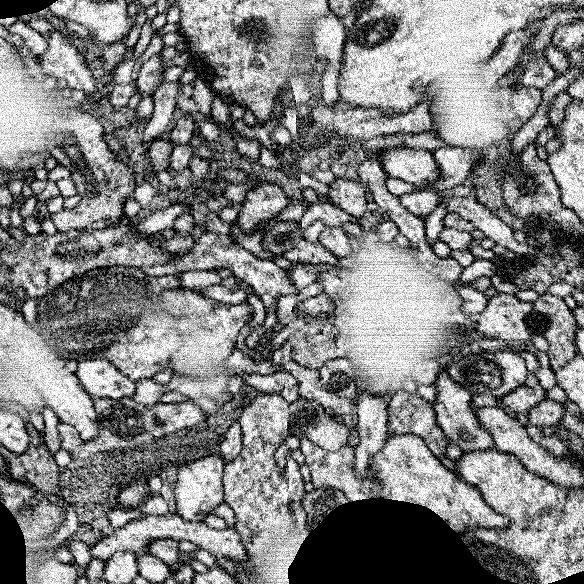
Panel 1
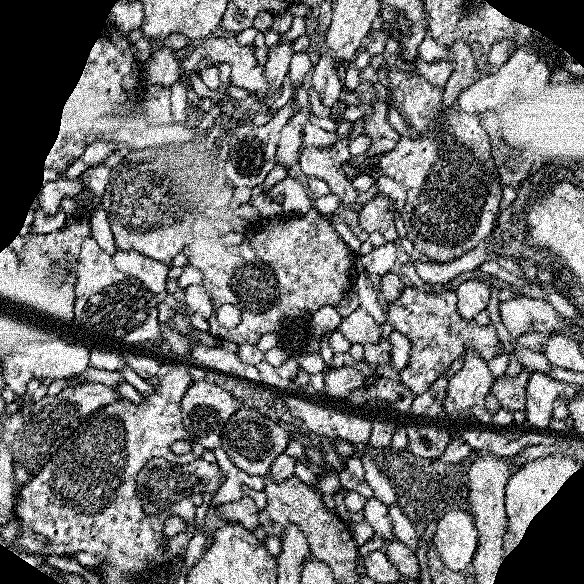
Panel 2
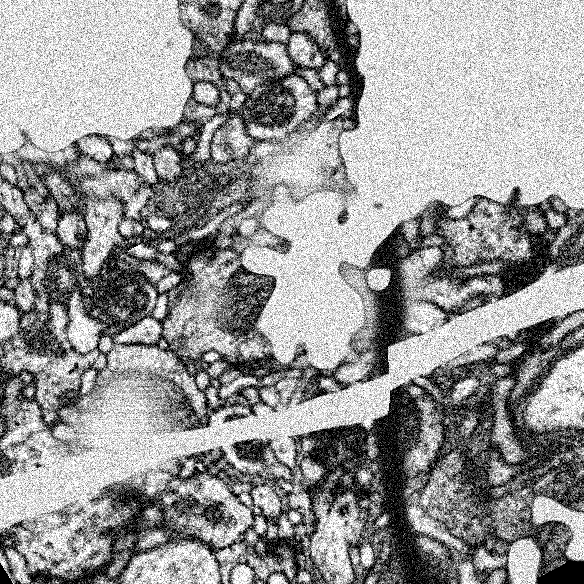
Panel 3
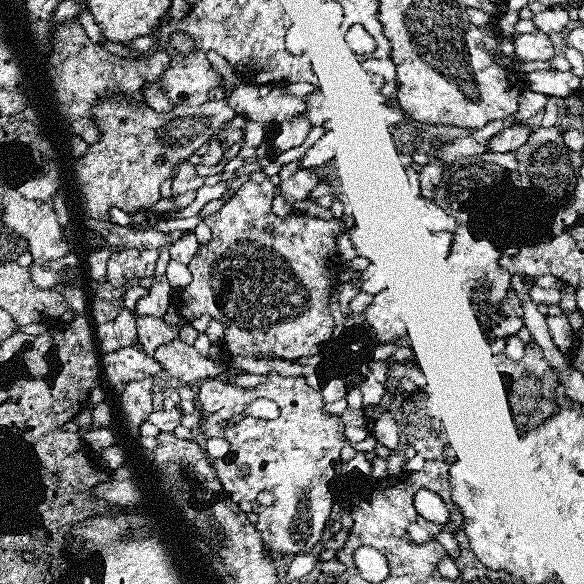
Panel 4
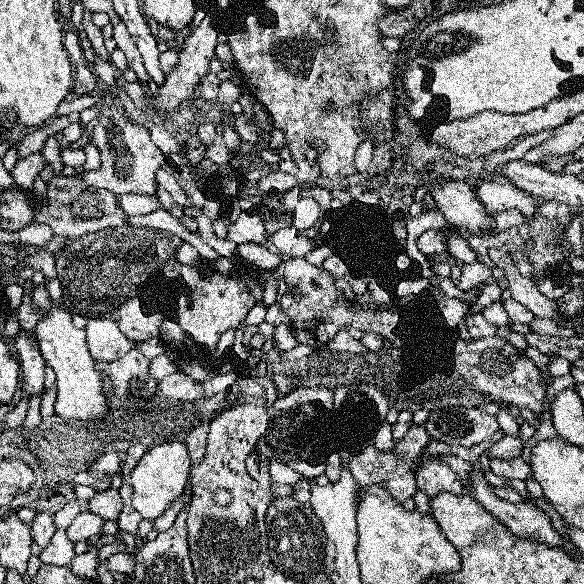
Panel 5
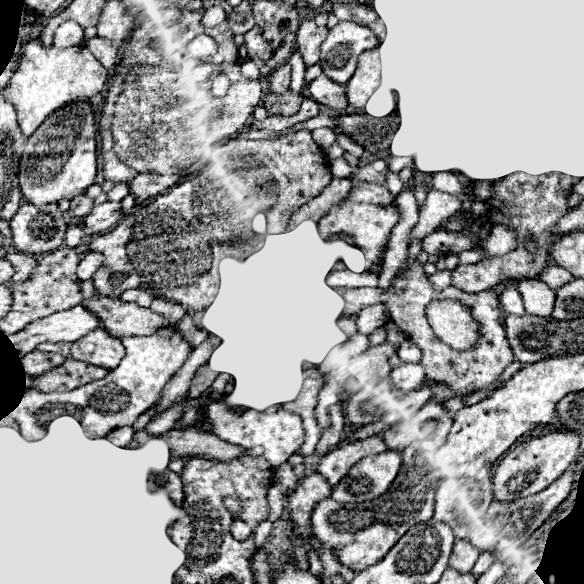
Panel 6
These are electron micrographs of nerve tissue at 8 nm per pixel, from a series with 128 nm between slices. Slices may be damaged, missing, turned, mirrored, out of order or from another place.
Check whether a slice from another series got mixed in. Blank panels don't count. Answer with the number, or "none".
6

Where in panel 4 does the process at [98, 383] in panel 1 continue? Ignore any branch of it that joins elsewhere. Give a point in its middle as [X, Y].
[374, 279]

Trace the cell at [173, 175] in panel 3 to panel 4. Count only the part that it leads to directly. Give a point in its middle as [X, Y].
[320, 109]

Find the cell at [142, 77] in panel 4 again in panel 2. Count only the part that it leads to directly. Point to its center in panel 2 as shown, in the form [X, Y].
[330, 540]

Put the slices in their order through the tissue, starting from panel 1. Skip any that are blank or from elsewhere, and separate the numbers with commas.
1, 5, 2, 3, 4

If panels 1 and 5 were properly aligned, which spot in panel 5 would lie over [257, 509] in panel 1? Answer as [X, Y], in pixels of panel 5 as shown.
[214, 497]

